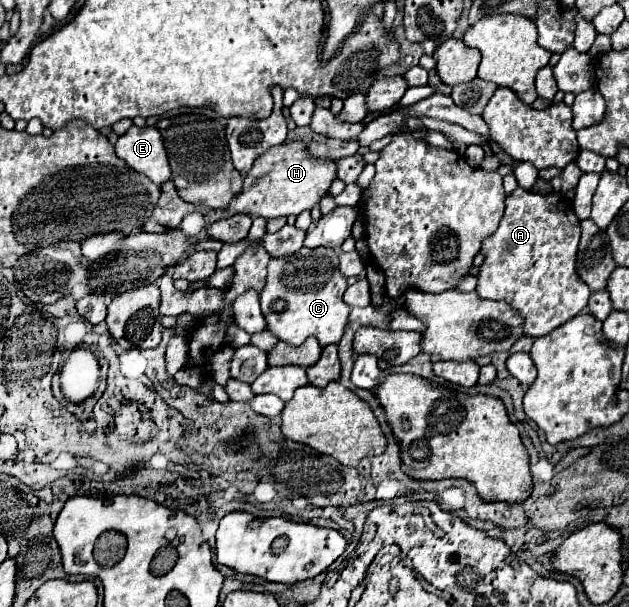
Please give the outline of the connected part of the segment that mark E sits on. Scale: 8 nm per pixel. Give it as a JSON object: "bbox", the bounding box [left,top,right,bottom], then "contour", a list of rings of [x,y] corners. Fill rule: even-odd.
{"bbox":[115,127,171,183],"contour":[[[131,127],[115,143],[117,157],[137,173],[147,175],[153,183],[165,183],[171,177],[171,167],[163,137],[157,127]]]}

